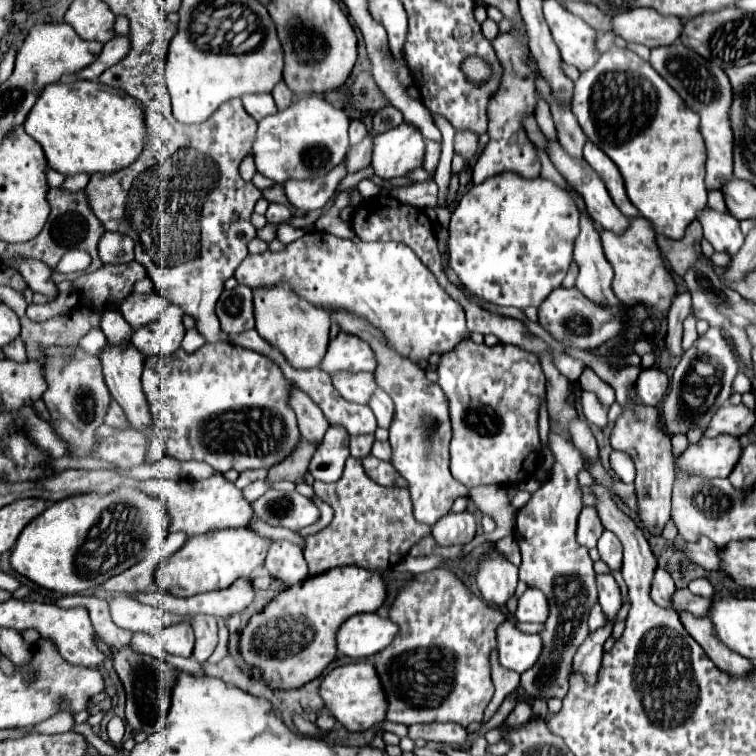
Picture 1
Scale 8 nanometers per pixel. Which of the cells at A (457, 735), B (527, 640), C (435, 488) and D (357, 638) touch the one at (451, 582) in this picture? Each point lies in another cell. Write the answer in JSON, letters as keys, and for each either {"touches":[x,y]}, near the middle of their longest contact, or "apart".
{"A":{"touches":[439,722]},"B":{"touches":[496,630]},"C":"apart","D":{"touches":[392,640]}}

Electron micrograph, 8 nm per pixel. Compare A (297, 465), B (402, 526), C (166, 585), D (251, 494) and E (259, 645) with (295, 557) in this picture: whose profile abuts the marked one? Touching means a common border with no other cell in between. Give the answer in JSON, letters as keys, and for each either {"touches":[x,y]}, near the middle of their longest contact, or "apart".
{"A":"apart","B":{"touches":[305,562]},"C":{"touches":[266,553]},"D":"apart","E":{"touches":[296,583]}}

